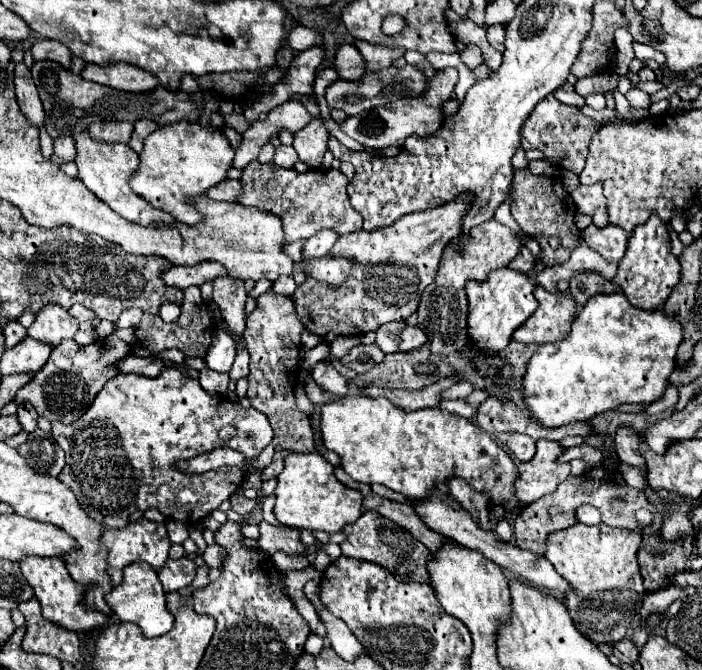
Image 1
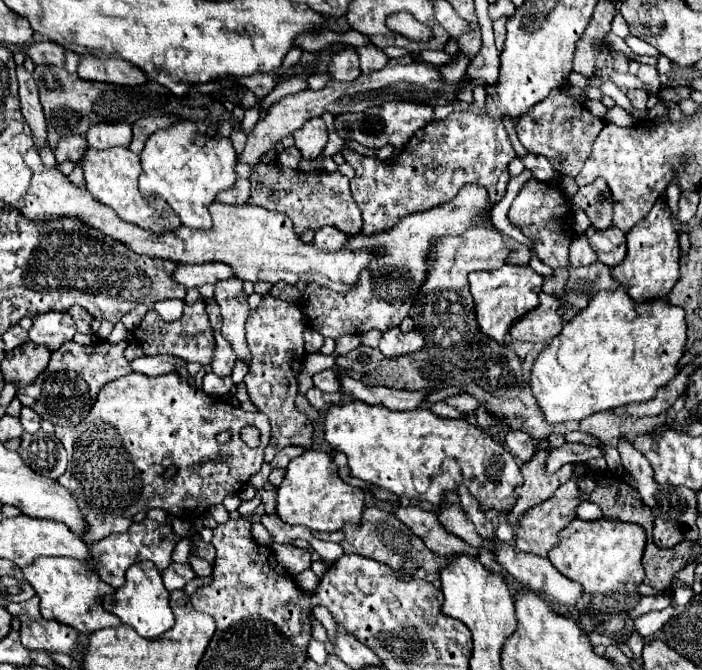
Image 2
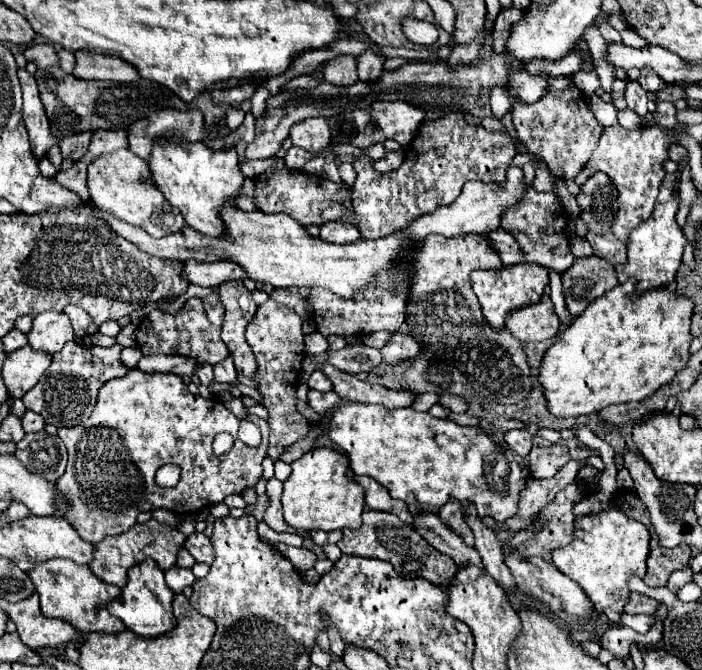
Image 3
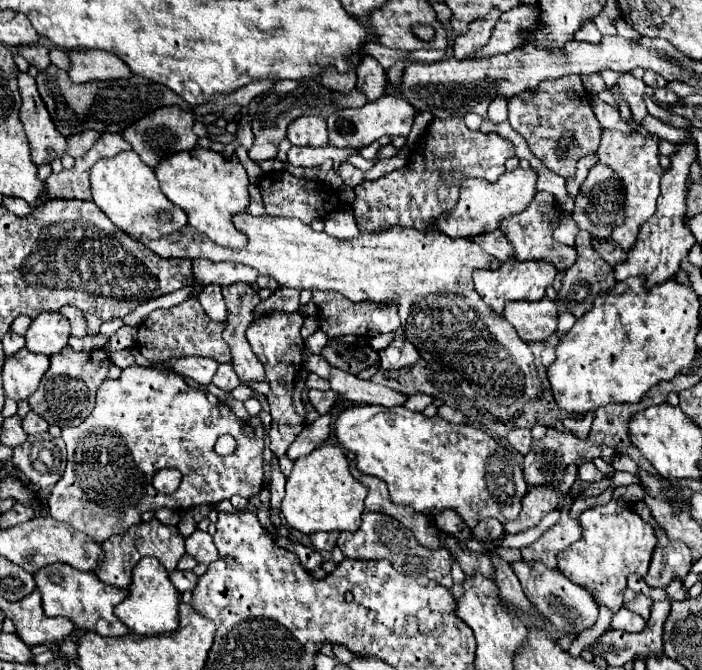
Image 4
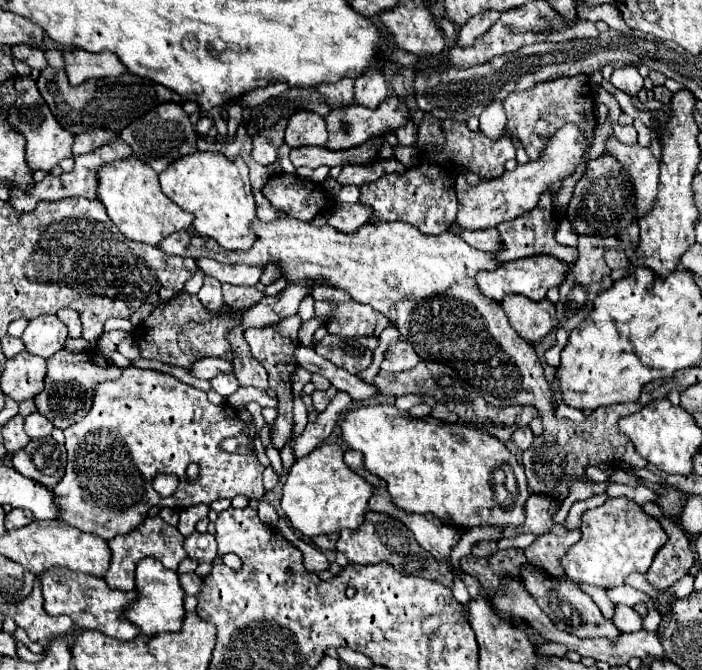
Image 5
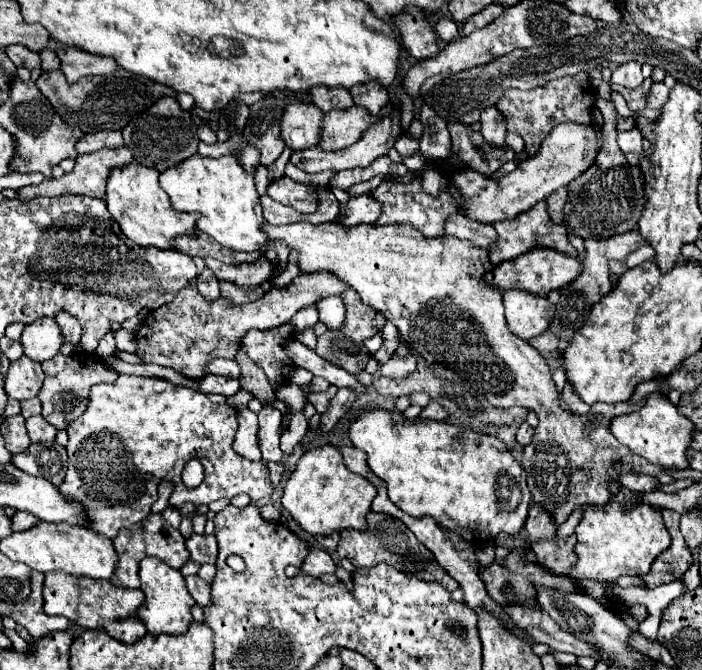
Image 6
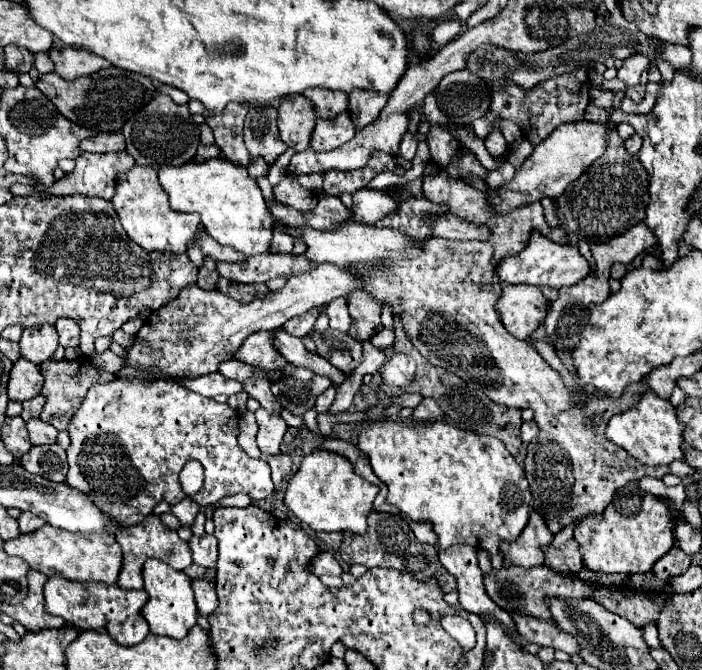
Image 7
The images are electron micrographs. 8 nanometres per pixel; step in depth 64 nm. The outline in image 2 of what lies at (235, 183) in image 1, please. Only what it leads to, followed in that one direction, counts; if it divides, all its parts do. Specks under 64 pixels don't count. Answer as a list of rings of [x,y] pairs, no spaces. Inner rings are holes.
[[[240,178],[234,188],[218,194],[218,200],[228,204],[248,204],[248,198],[250,198],[250,182],[244,178]]]

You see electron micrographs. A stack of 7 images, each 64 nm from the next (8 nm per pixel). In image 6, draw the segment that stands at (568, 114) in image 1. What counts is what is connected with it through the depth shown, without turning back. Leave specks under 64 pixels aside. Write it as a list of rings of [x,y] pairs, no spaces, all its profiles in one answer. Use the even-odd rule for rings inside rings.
[[[580,72],[576,76],[564,76],[558,80],[550,80],[546,86],[538,86],[528,92],[520,90],[508,90],[498,102],[496,108],[506,118],[506,126],[510,132],[516,132],[524,138],[526,150],[530,156],[536,154],[540,148],[540,142],[550,134],[550,130],[562,122],[580,122],[590,124],[590,112],[594,106],[592,86],[586,72]]]

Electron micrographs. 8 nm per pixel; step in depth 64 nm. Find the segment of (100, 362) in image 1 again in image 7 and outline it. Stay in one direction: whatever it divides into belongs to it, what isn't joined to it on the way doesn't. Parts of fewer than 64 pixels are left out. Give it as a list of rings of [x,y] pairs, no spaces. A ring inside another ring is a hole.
[[[80,356],[76,360],[60,360],[60,362],[48,360],[40,366],[40,370],[42,370],[42,376],[44,376],[42,394],[46,396],[46,404],[44,404],[44,410],[40,414],[40,420],[52,424],[54,428],[66,428],[68,426],[68,420],[70,420],[72,412],[76,412],[76,408],[80,406],[80,400],[84,398],[84,394],[88,392],[88,388],[92,384],[110,382],[110,380],[116,378],[112,374],[106,374],[106,372],[94,368],[90,364],[88,356]]]

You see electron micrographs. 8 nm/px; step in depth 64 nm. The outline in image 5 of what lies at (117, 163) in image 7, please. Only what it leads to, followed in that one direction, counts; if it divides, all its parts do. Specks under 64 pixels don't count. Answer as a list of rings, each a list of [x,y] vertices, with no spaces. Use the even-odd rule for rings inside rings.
[[[114,140],[112,144],[106,144],[104,148],[98,148],[92,154],[82,154],[76,156],[76,166],[72,172],[62,174],[62,176],[52,176],[48,174],[40,184],[34,184],[28,190],[12,190],[10,196],[10,204],[14,204],[16,210],[20,212],[30,212],[32,208],[36,208],[38,200],[60,200],[60,198],[70,198],[70,196],[84,196],[84,198],[98,198],[98,172],[104,164],[116,162],[116,160],[126,160],[128,156],[132,156],[132,148],[128,148],[128,144],[124,144],[122,140]]]

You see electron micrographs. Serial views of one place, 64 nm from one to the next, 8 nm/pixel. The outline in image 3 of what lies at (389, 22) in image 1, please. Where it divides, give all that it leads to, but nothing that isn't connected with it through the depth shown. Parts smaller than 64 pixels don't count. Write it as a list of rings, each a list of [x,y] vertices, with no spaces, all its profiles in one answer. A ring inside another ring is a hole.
[[[406,18],[404,24],[404,34],[414,42],[414,44],[434,44],[438,40],[438,30],[434,24],[428,24],[428,22],[418,22],[418,20],[412,20],[412,18]]]

